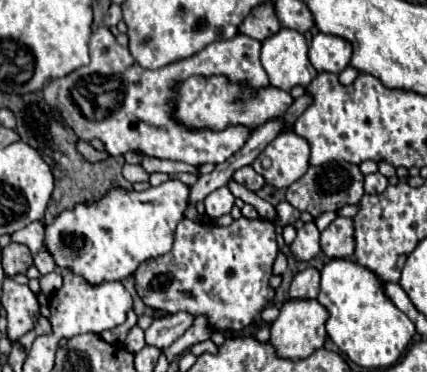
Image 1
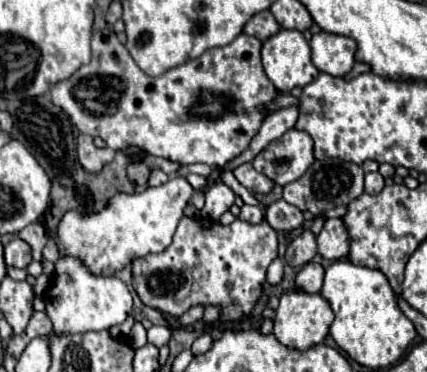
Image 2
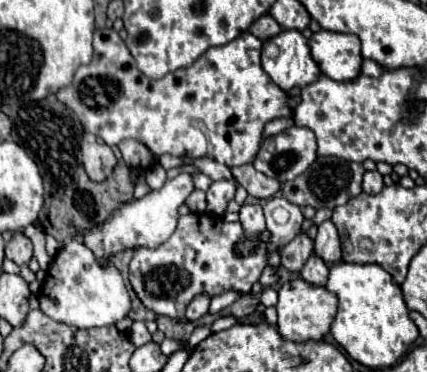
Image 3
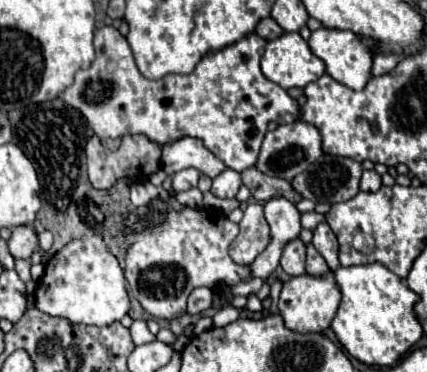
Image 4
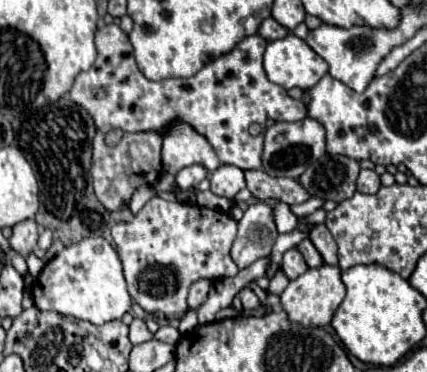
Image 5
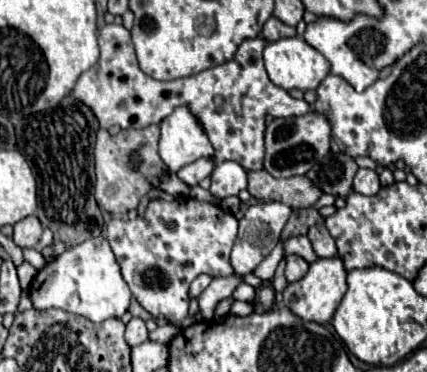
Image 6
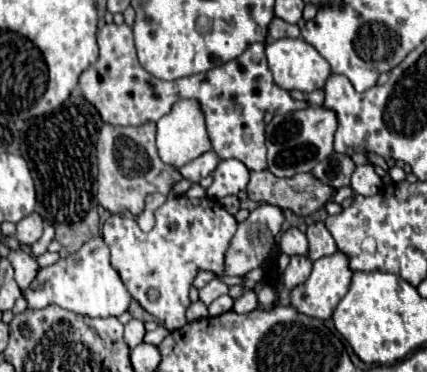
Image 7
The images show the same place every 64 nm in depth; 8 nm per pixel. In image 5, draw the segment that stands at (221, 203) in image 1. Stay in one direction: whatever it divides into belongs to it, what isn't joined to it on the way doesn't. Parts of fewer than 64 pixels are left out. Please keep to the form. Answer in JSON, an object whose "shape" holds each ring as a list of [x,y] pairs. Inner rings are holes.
{"shape":[[[220,166],[216,172],[210,174],[210,182],[212,182],[212,192],[224,198],[234,198],[238,194],[238,190],[242,190],[246,186],[244,182],[244,172],[236,166]]]}

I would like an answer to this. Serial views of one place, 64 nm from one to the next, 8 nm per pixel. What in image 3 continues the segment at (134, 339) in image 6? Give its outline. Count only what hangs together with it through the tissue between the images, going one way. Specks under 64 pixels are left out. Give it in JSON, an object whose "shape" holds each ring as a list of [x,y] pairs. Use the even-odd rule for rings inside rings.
{"shape":[[[134,322],[132,324],[132,330],[130,330],[130,340],[134,342],[134,346],[144,346],[148,344],[152,338],[150,338],[150,332],[146,330],[144,322]]]}

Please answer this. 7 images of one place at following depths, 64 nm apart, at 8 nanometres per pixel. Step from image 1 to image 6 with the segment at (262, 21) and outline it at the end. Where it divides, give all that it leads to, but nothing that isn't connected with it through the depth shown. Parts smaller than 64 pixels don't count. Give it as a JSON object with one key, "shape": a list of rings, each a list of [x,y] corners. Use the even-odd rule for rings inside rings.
{"shape":[[[270,16],[270,18],[266,20],[264,28],[262,28],[262,36],[264,36],[264,40],[268,40],[268,42],[280,40],[280,38],[286,38],[286,36],[294,36],[294,34],[296,34],[296,28],[282,24],[282,22],[280,22],[278,18],[274,18],[274,16]]]}

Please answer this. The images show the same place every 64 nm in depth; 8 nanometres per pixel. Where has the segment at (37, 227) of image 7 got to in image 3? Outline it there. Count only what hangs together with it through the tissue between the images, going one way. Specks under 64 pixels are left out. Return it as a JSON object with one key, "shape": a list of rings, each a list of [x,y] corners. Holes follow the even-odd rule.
{"shape":[[[16,232],[14,238],[6,244],[6,258],[18,266],[28,264],[32,258],[32,242],[22,232]]]}

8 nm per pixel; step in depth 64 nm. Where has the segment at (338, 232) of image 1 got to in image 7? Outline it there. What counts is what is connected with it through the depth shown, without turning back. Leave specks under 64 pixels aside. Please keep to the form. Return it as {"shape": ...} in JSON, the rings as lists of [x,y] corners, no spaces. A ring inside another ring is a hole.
{"shape":[[[314,222],[308,226],[306,230],[306,236],[308,236],[308,254],[310,254],[310,260],[318,260],[318,258],[324,258],[324,256],[330,256],[334,252],[338,252],[336,248],[336,242],[332,238],[332,234],[326,230],[324,222]]]}

